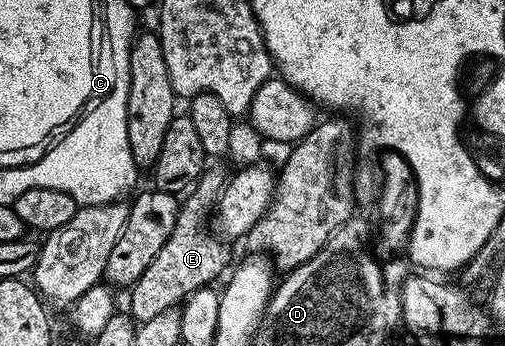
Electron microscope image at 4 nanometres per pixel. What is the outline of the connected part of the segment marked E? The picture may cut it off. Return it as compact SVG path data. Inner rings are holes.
M210 170L200 177L194 189L186 195L188 198L182 199L177 224L173 224L173 232L169 240L165 240L165 248L161 248L161 252L153 256L153 264L149 264L149 268L141 272L135 285L130 287L129 313L136 323L148 322L153 320L153 316L161 316L161 312L176 309L194 290L210 287L214 283L211 281L223 269L228 269L227 261L231 258L230 252L227 251L228 243L220 240L209 229L209 215L216 205L225 178L217 171Z

